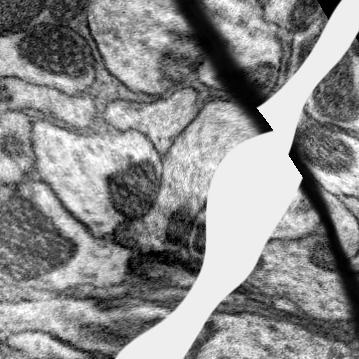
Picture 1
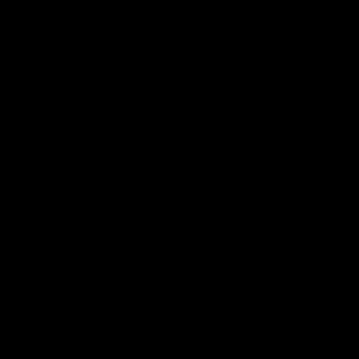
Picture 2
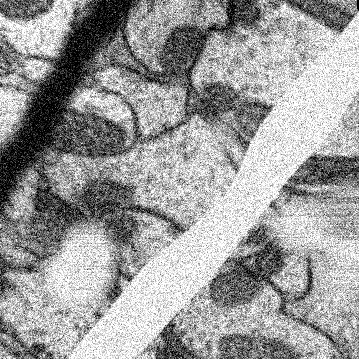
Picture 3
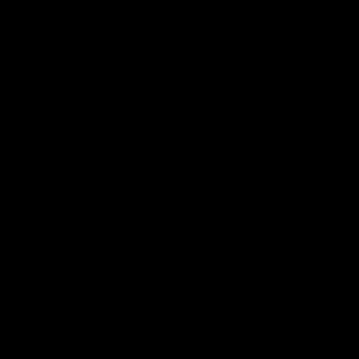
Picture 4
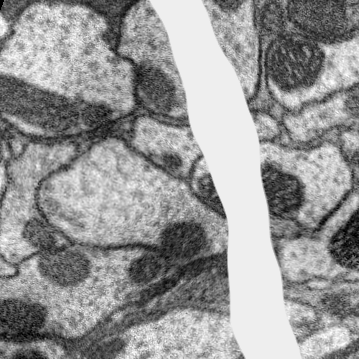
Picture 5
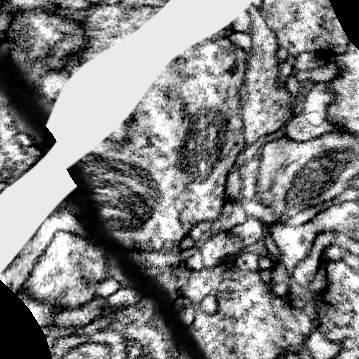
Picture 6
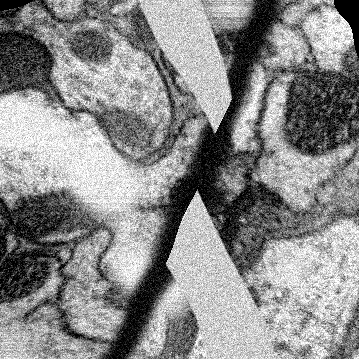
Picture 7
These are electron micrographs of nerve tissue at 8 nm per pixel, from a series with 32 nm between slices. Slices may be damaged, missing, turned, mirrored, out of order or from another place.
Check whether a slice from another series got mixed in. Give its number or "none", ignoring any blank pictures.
6

